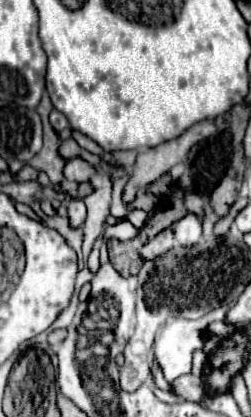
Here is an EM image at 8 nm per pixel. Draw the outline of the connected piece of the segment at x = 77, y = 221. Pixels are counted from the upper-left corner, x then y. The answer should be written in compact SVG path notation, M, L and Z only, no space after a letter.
M72 199L72 201L68 203L68 221L70 221L70 227L72 227L72 229L80 229L80 227L84 225L84 219L86 219L84 201Z

